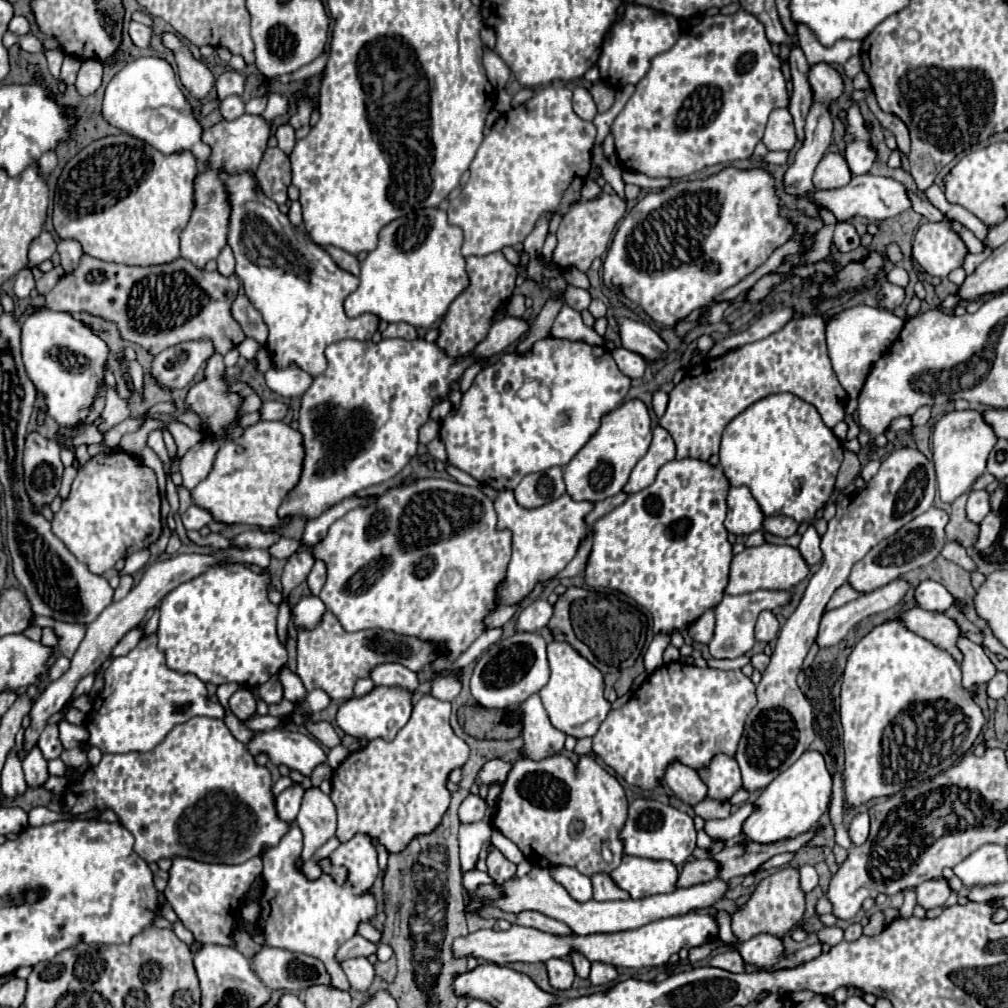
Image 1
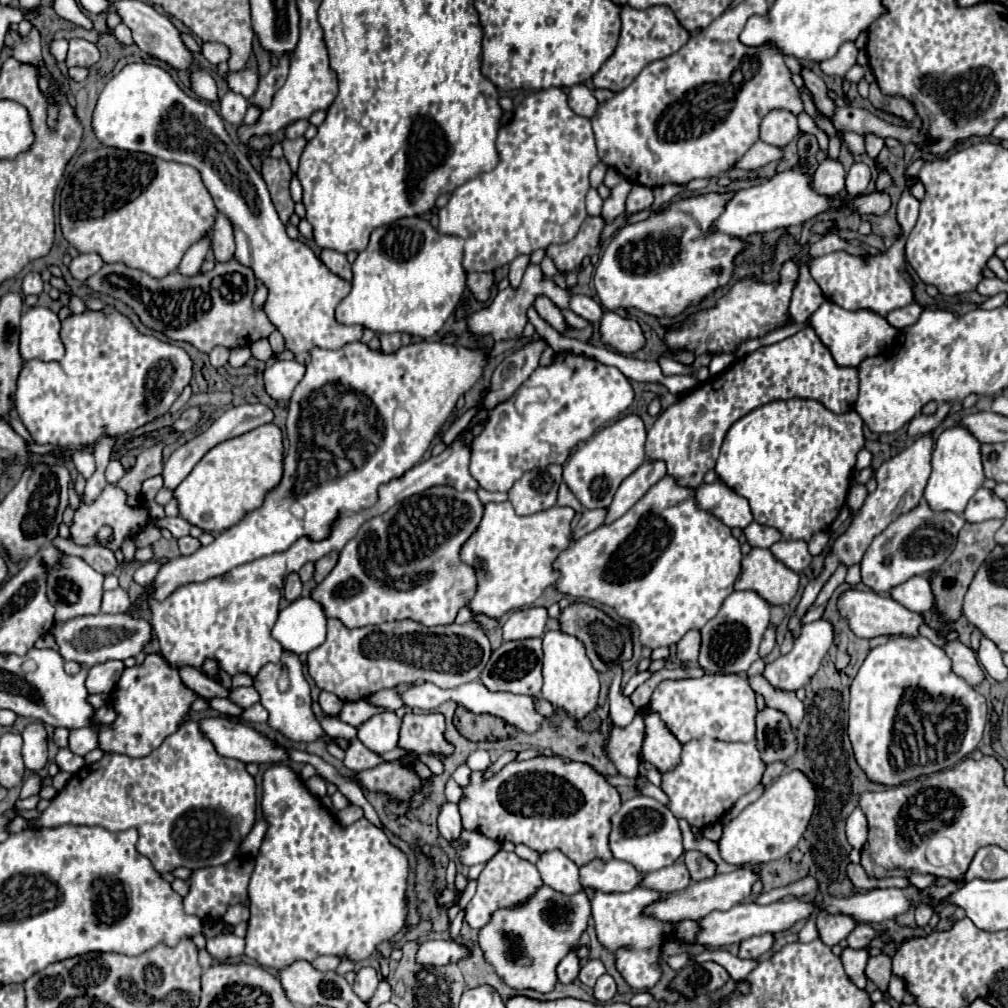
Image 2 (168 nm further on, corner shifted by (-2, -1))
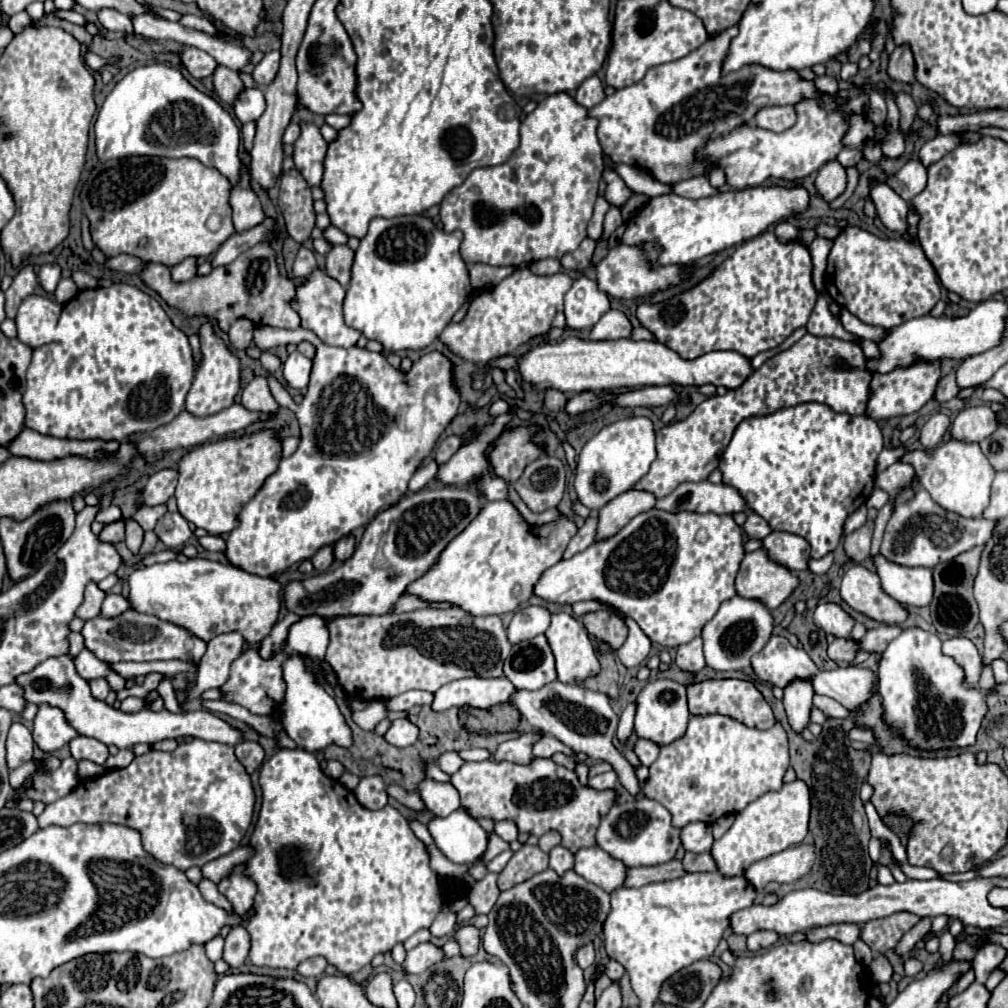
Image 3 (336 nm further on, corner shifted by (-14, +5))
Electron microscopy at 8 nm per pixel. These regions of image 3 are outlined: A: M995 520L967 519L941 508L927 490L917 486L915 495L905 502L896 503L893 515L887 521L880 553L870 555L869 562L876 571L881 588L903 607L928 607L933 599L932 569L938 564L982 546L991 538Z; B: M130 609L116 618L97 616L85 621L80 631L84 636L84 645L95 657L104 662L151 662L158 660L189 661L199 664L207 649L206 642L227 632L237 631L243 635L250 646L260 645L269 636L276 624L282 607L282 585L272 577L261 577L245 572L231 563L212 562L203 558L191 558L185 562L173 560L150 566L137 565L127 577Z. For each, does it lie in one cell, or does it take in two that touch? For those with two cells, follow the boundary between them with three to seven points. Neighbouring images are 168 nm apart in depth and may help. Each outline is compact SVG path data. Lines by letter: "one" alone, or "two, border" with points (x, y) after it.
A: two, border (880, 554), (901, 565), (924, 566), (931, 569)
B: two, border (130, 609), (149, 613), (160, 619), (180, 625), (198, 636), (205, 643)

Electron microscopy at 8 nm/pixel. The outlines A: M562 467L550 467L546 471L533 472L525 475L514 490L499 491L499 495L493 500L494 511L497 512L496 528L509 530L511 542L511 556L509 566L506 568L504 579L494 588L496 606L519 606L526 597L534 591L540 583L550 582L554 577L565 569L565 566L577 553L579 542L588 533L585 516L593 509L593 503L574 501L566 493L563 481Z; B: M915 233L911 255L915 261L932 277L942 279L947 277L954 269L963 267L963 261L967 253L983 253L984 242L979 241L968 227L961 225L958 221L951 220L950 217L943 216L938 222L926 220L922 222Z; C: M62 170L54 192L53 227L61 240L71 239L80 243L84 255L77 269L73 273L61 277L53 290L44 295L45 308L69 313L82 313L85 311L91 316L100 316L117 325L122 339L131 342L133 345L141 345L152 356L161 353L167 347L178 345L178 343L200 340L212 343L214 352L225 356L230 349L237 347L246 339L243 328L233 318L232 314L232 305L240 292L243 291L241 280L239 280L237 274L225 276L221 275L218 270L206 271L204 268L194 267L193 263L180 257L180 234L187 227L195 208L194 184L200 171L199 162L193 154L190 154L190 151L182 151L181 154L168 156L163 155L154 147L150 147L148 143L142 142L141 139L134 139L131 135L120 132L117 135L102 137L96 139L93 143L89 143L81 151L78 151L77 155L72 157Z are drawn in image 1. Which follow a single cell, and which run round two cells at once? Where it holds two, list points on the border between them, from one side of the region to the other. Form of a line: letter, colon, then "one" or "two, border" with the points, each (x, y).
A: two, border (513, 490), (514, 499), (527, 508), (541, 506), (565, 493)
B: two, border (952, 220), (951, 225), (959, 233), (969, 251)
C: two, border (84, 254), (89, 254), (105, 261), (128, 265), (163, 264), (179, 257)

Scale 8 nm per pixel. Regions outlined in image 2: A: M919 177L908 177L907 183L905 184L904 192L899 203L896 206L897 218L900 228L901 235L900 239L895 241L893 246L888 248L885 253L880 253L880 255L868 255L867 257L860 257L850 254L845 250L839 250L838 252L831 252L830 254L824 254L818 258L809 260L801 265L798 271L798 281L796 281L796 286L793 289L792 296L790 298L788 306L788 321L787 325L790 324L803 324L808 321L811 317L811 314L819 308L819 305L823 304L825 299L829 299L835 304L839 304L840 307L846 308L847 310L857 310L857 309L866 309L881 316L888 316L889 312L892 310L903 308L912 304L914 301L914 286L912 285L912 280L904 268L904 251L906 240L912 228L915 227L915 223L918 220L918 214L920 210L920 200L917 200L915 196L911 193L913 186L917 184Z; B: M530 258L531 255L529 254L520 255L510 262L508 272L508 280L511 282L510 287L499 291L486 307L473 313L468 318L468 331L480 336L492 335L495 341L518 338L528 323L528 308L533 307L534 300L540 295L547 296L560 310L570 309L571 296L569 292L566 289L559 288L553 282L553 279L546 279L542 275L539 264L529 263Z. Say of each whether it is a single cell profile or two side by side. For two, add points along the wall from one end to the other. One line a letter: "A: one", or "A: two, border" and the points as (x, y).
A: two, border (809, 262), (807, 266), (810, 275), (826, 298)
B: two, border (529, 263), (524, 270), (518, 287), (510, 287)

